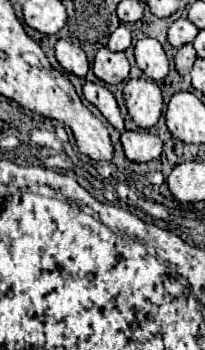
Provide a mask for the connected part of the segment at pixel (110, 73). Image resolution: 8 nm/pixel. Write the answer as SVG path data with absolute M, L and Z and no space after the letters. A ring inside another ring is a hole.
M100 48L92 70L106 84L120 84L130 74L130 62L124 52L110 52L108 48Z

